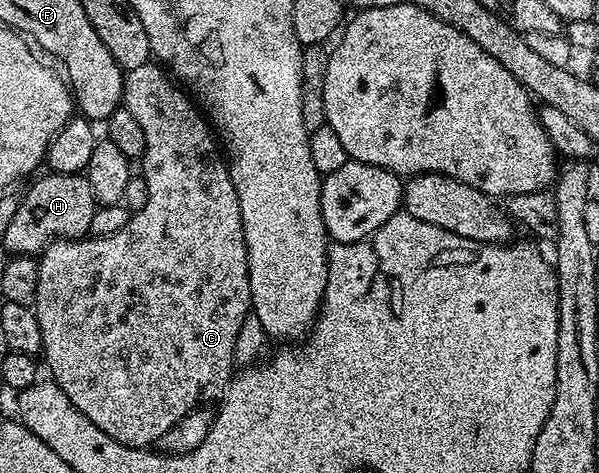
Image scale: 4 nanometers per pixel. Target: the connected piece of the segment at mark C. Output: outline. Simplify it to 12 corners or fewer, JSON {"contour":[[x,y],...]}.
{"contour":[[126,72],[146,205],[56,239],[51,382],[147,448],[233,378],[238,193],[197,104]]}

